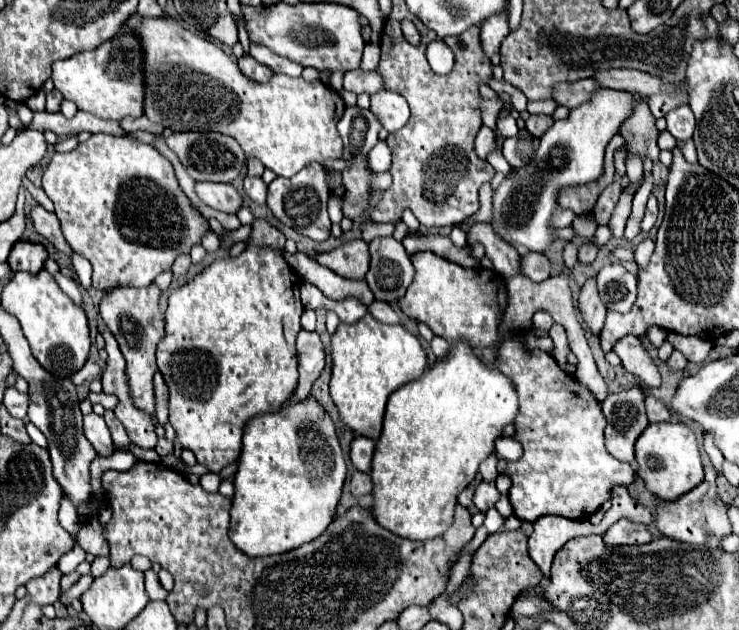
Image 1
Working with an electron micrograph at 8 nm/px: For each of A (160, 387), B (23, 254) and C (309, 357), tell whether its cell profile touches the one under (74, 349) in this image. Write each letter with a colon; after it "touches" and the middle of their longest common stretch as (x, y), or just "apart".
A: apart
B: touches (29, 272)
C: apart

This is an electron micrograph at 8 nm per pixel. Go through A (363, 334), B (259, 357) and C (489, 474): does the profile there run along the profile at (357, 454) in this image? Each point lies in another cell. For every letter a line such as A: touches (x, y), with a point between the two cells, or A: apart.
A: touches (367, 436)
B: apart
C: apart

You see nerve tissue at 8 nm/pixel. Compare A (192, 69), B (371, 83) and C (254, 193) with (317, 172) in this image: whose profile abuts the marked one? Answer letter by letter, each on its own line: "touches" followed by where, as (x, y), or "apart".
A: touches (300, 170)
B: apart
C: touches (266, 194)

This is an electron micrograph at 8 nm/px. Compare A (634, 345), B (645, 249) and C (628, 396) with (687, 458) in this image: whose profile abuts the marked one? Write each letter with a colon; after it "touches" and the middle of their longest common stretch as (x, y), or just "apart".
A: apart
B: apart
C: touches (635, 443)

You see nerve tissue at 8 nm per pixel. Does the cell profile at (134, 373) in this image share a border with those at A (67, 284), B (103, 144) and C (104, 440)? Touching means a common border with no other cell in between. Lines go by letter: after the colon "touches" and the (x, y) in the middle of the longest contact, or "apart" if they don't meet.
A: apart
B: touches (129, 286)
C: apart

